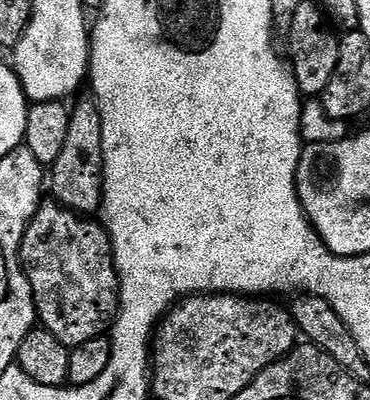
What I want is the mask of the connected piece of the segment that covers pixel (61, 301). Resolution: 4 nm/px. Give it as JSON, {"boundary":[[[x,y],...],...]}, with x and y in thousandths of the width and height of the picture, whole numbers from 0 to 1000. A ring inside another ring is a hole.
{"boundary":[[[122,498],[95,528],[57,610],[57,665],[84,708],[100,800],[159,858],[189,868],[292,835],[327,770],[327,700],[316,695],[316,663],[305,655],[305,600],[281,560],[251,550],[262,548],[195,533],[151,498]]]}

